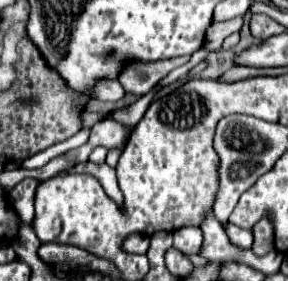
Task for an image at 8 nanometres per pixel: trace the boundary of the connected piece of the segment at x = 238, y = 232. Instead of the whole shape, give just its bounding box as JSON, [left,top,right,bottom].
[226,223,252,249]

